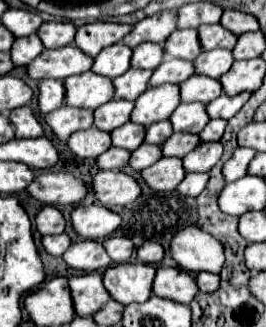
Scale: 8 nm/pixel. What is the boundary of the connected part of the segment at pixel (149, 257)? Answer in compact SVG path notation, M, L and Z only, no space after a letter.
M143 243L137 249L137 257L141 263L159 263L163 259L163 247L159 243Z

